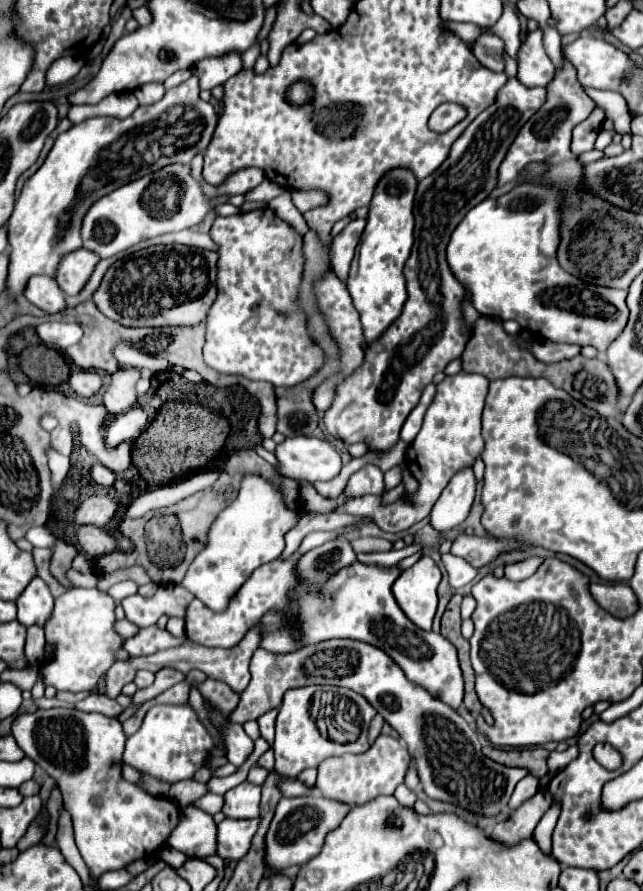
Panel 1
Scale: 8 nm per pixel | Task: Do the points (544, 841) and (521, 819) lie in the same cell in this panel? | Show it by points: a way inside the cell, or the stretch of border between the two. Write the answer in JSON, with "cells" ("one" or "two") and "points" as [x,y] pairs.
{"cells":"two","points":[[532,837],[535,827],[537,827],[539,821],[543,818],[543,815],[552,807],[552,804],[555,801]]}

